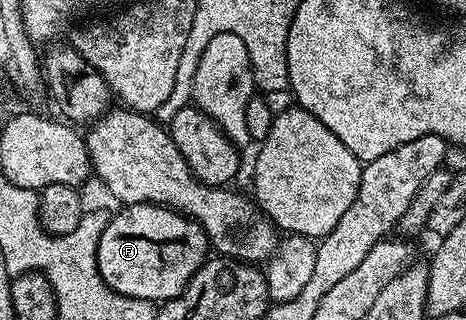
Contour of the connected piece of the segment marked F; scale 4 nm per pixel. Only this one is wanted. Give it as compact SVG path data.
M129 203L119 210L117 215L113 214L109 218L96 250L96 267L104 278L104 284L111 291L135 299L167 301L181 295L188 288L196 270L210 255L208 237L203 227L192 222L188 216L173 211L171 207L159 207L156 203Z

